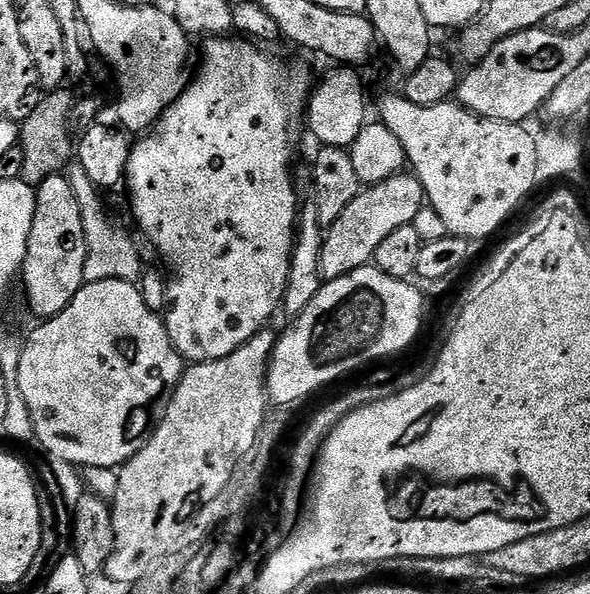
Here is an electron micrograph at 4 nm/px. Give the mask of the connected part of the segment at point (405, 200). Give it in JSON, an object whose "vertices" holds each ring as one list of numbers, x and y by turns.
{"vertices":[[411,172,394,174,381,184,360,189,353,204,349,204,349,208,345,208,345,212,341,212,341,216,337,216,337,220,326,231,321,267,324,279,340,278,368,265,374,259,381,240,397,232,397,228,410,226,424,205,423,186]]}

